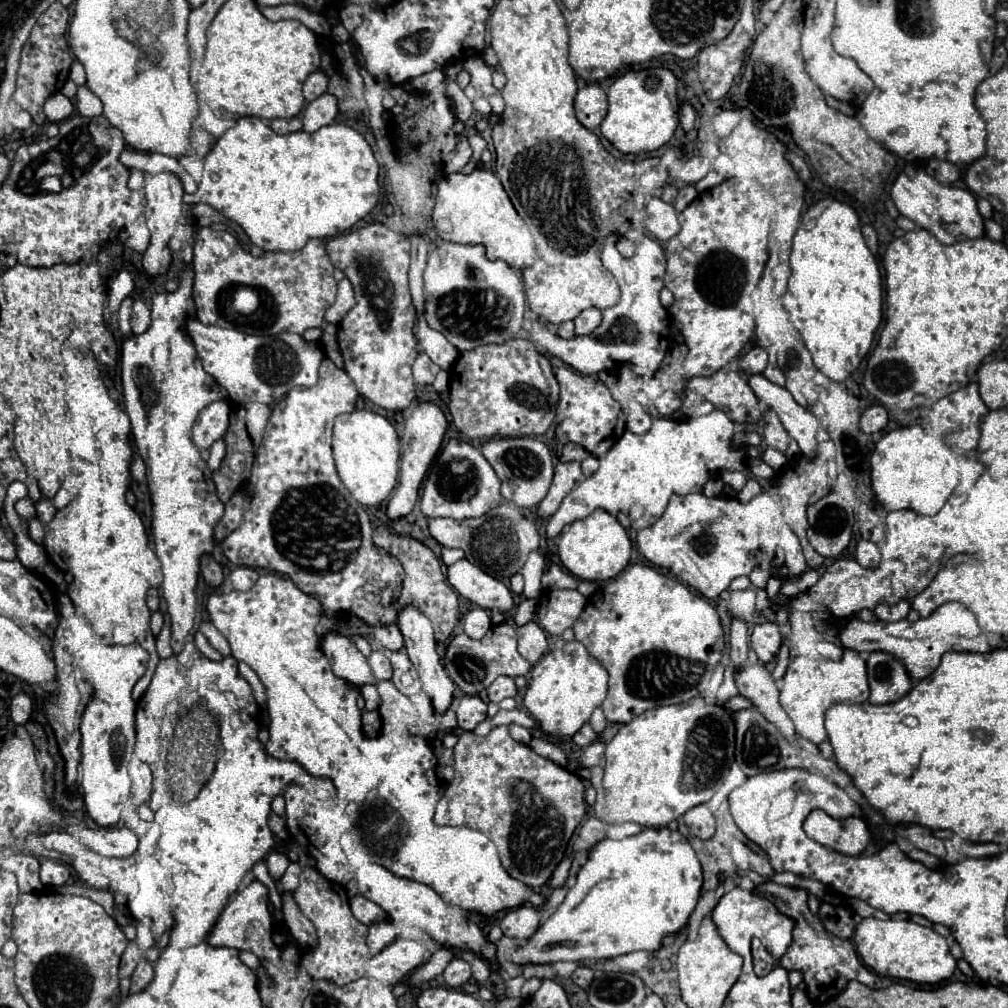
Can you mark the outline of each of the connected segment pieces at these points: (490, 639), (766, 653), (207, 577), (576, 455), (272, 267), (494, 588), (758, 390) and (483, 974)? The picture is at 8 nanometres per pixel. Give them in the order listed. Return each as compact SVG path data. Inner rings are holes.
M507 622L493 626L481 640L473 640L465 634L459 634L451 640L445 656L445 670L451 680L465 694L479 694L485 690L497 676L527 676L531 664L517 652L517 634L515 628Z
M765 622L765 624L757 624L751 632L751 648L755 650L757 658L765 664L773 662L779 648L781 648L781 634L779 634L779 626L773 622Z
M211 554L201 556L201 576L211 588L219 588L223 584L223 568L219 562L213 560Z
M569 444L569 446L565 446L565 452L563 452L563 456L561 456L561 460L563 462L569 462L569 460L583 460L587 456L587 452L583 450L583 448L579 448L577 444Z
M203 227L197 232L193 246L193 300L197 320L201 324L215 326L235 326L235 316L225 316L219 312L219 292L227 286L241 284L255 288L261 296L261 306L255 316L249 316L249 330L253 334L277 334L281 330L303 334L309 328L321 328L325 310L335 302L337 282L333 278L335 266L331 264L325 240L309 240L305 248L295 252L265 252L255 258L239 246L237 238L228 231L216 231ZM201 294L201 304L199 304Z
M465 558L447 568L447 580L457 594L481 608L495 608L501 612L513 608L513 596L507 586L485 574L481 568L467 562Z
M761 374L749 376L749 386L757 398L765 400L767 406L777 412L787 434L799 444L801 454L807 460L815 460L815 456L817 456L815 434L819 428L817 418L809 410L799 406L785 388L769 382Z
M475 958L475 960L471 962L471 970L473 970L473 978L475 978L477 982L485 982L485 980L489 978L489 974L491 974L489 966L487 966L481 958Z

